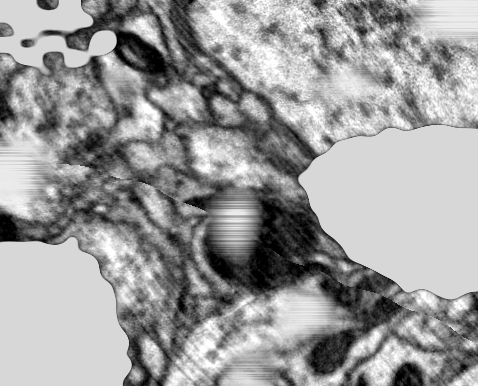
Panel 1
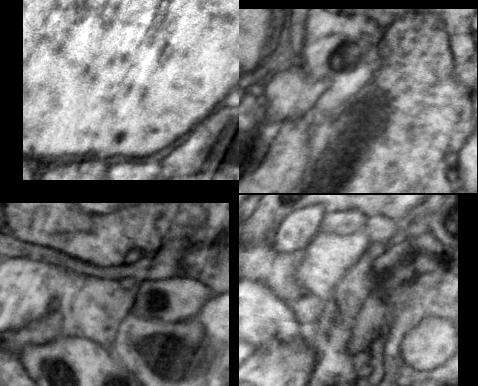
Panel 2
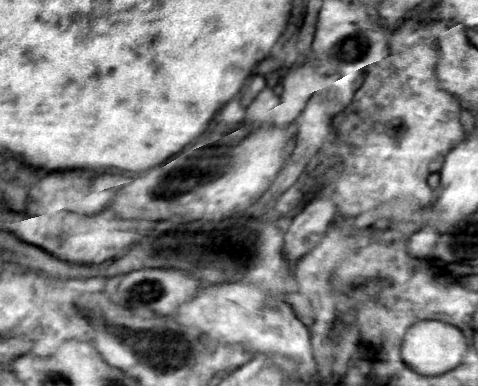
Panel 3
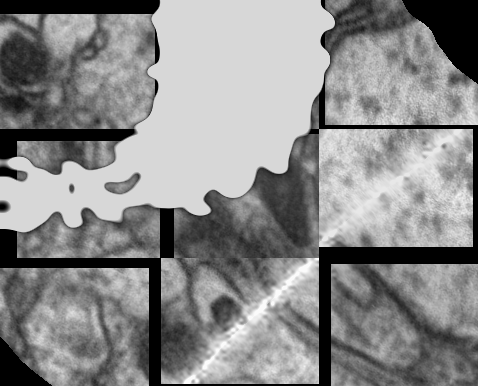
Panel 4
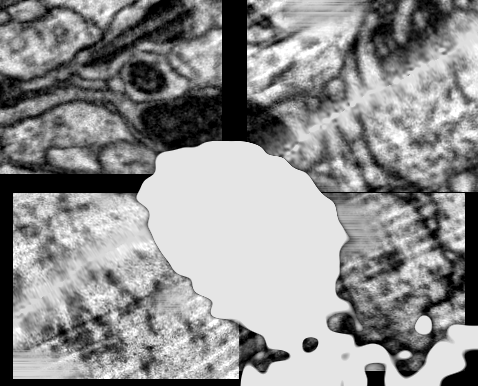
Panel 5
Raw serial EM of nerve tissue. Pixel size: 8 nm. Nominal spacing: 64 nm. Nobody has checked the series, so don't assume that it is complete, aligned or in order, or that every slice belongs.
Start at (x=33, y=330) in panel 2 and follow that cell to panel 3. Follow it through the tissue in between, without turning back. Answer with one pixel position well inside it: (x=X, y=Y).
(x=6, y=350)

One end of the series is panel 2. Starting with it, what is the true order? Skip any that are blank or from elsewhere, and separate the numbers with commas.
2, 4, 3, 5, 1

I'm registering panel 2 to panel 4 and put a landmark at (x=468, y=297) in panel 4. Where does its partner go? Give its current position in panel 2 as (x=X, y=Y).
(x=36, y=113)

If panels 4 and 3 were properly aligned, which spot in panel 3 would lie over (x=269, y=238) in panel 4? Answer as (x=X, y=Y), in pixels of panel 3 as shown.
(x=176, y=214)

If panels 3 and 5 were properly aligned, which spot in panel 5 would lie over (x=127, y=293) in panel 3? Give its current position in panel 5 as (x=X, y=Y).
(x=133, y=79)

